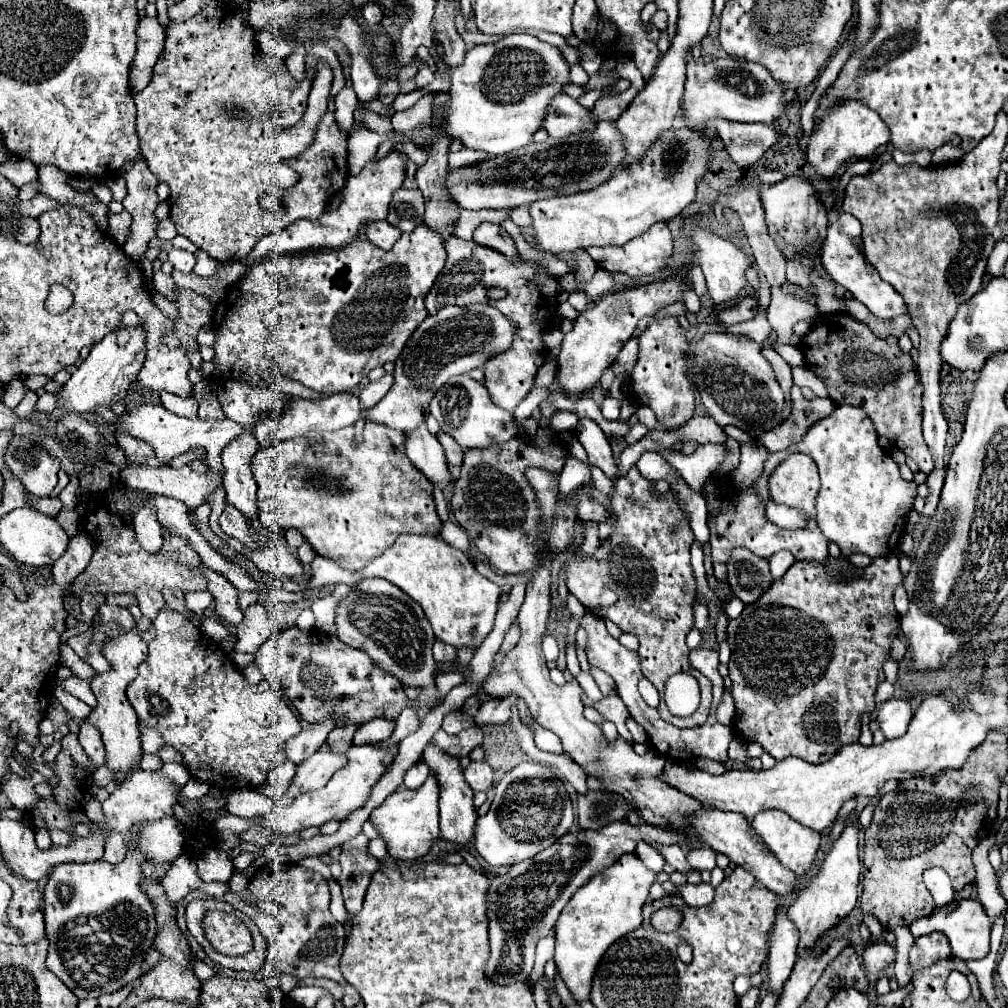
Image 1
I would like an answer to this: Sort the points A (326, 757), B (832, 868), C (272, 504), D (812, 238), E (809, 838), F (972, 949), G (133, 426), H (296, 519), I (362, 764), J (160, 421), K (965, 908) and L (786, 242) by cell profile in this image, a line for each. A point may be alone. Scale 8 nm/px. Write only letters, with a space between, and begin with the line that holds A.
A
B
C H
D L
E
F K
G J
I

